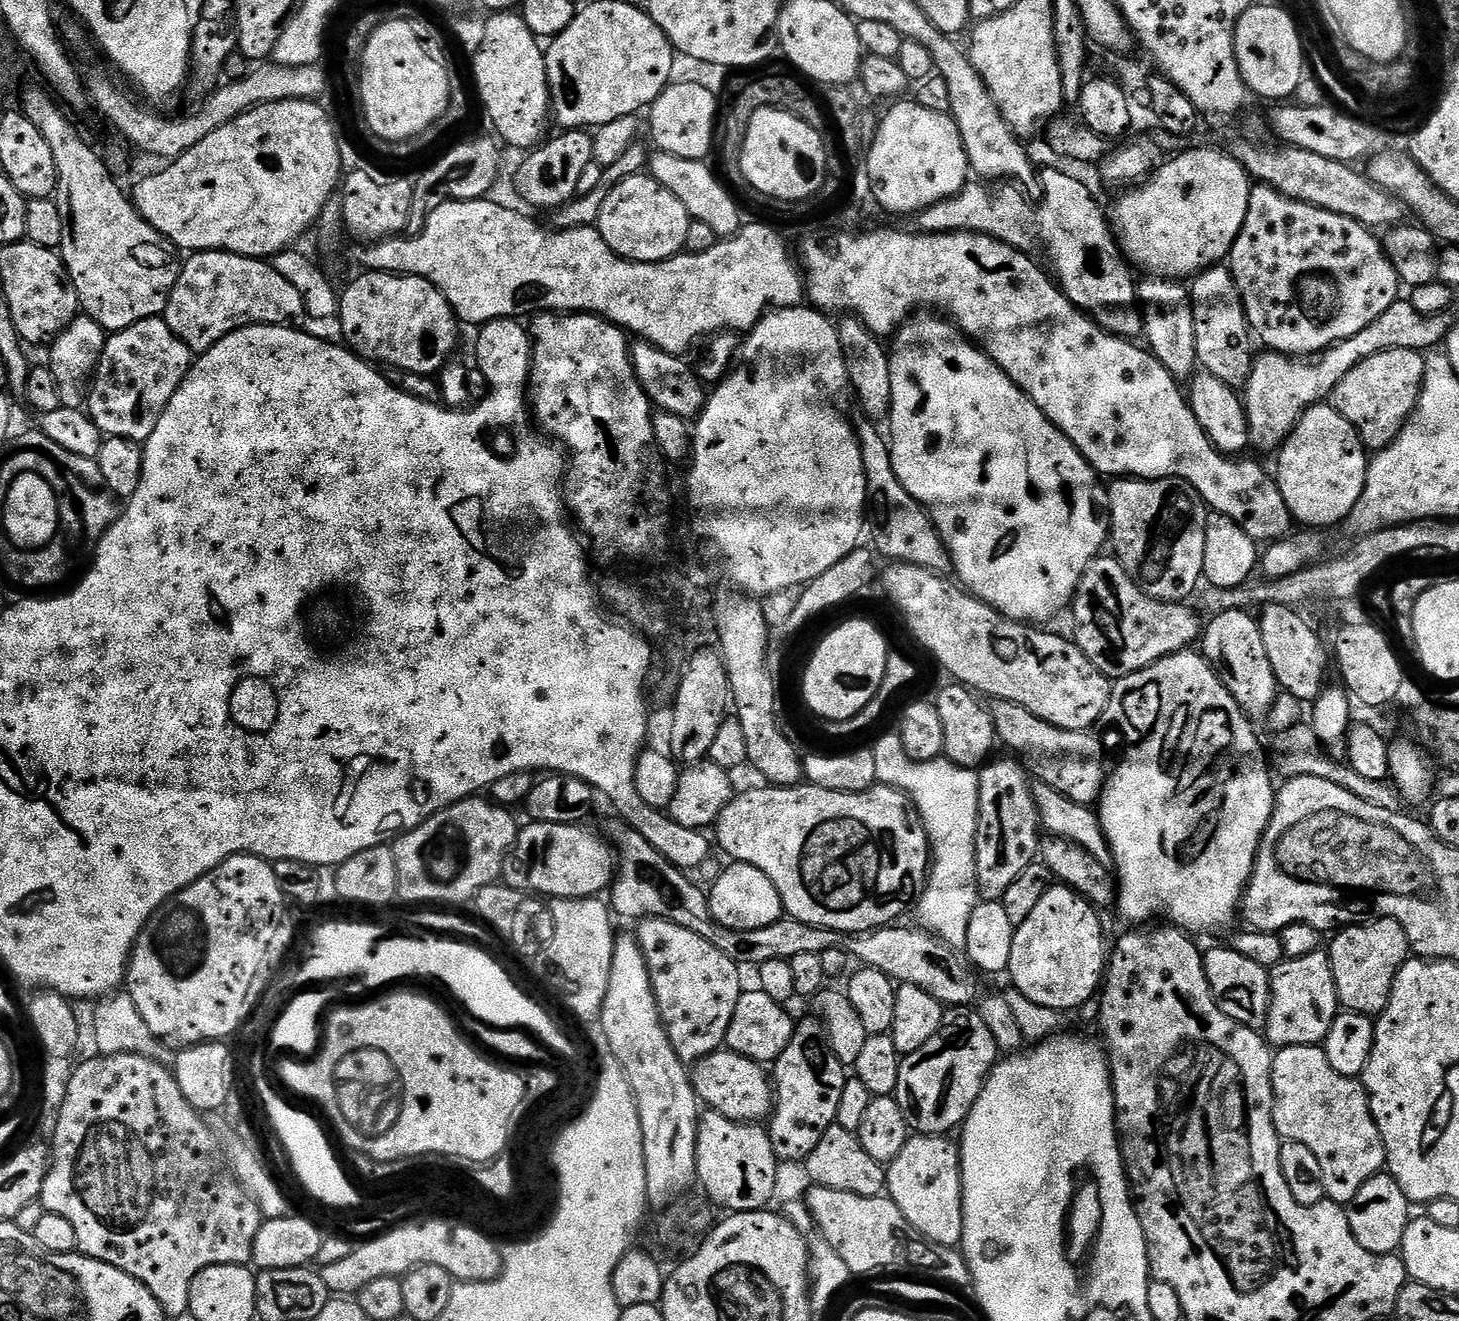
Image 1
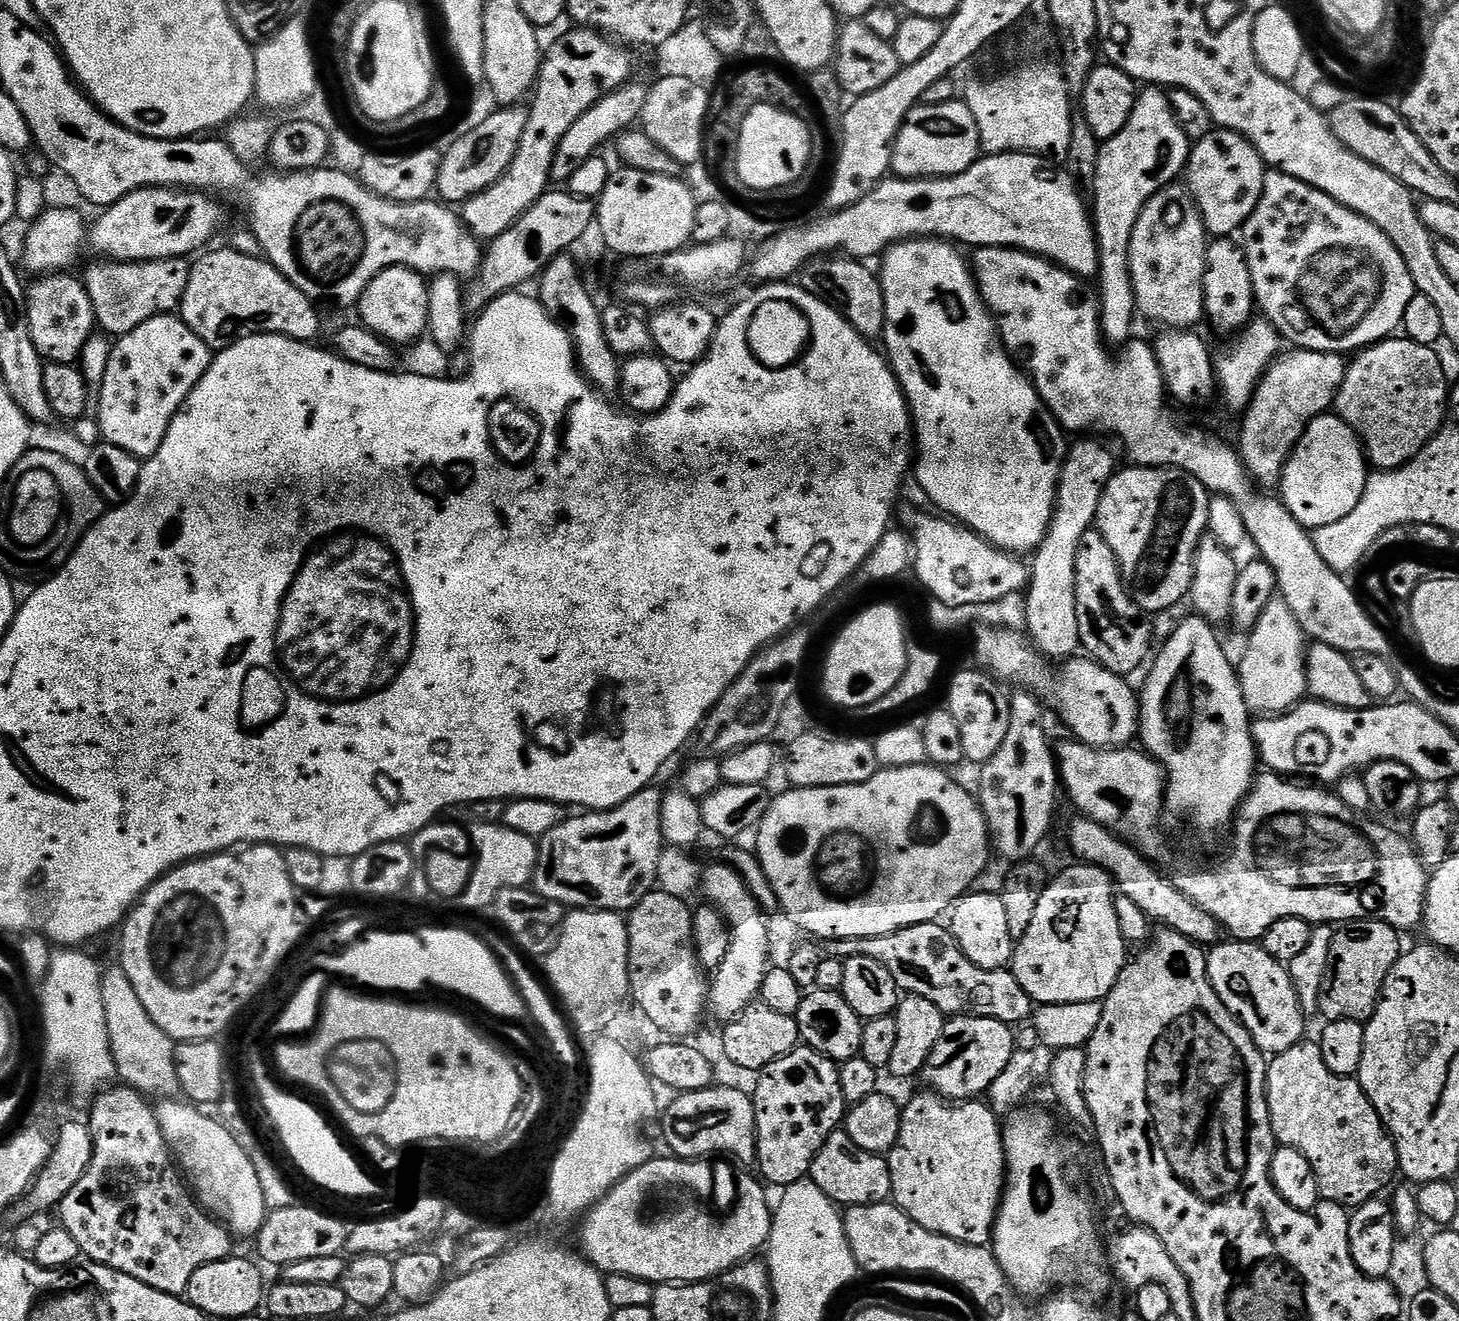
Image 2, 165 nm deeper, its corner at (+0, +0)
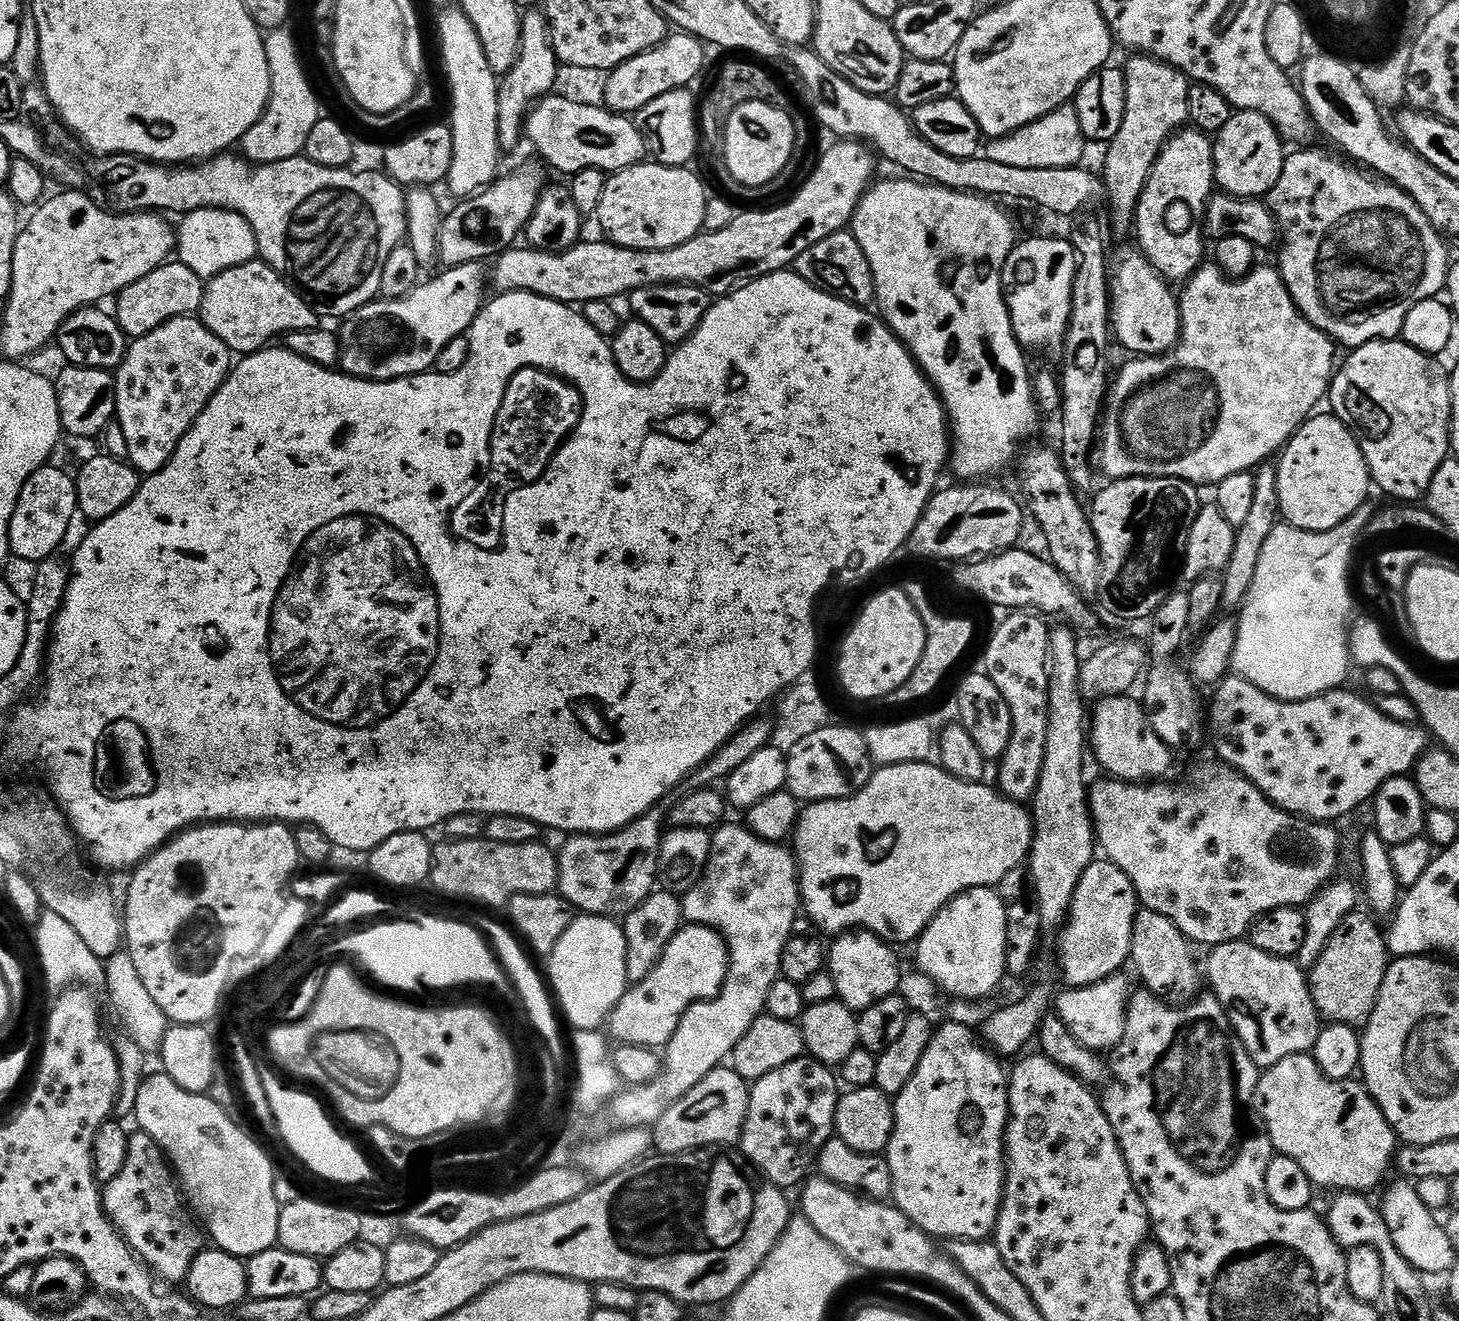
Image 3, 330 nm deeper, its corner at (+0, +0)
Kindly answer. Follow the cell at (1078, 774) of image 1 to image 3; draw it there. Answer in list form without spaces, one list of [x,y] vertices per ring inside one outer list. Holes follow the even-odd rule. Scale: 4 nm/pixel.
[[[1215,762],[1209,768],[1200,768],[1192,776],[1192,781],[1189,784],[1168,784],[1169,782],[1129,782],[1127,780],[1118,780],[1115,778],[1103,778],[1097,784],[1093,783],[1090,788],[1090,815],[1096,833],[1096,839],[1099,847],[1102,849],[1103,855],[1114,866],[1118,866],[1118,870],[1122,870],[1122,874],[1126,874],[1130,878],[1130,882],[1136,891],[1137,901],[1143,907],[1154,910],[1158,914],[1166,914],[1166,918],[1170,918],[1170,922],[1174,922],[1174,926],[1178,926],[1178,930],[1182,930],[1182,934],[1187,940],[1191,940],[1193,945],[1200,946],[1200,944],[1208,944],[1207,946],[1215,946],[1218,944],[1229,944],[1235,940],[1244,940],[1249,935],[1250,929],[1260,917],[1265,916],[1267,912],[1273,912],[1279,908],[1300,908],[1306,906],[1309,902],[1323,890],[1323,888],[1331,884],[1334,877],[1337,875],[1336,867],[1340,864],[1340,836],[1335,832],[1333,825],[1328,822],[1321,822],[1319,820],[1306,820],[1303,816],[1295,816],[1286,810],[1282,810],[1278,805],[1269,800],[1268,797],[1262,794],[1262,790],[1258,790],[1241,772],[1237,772],[1235,768],[1229,768],[1223,762]]]

